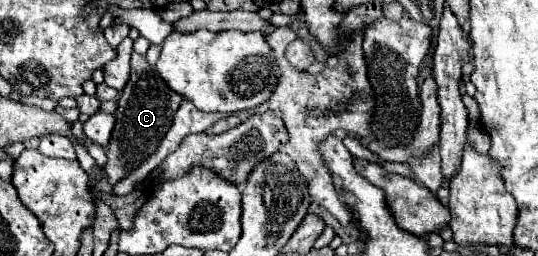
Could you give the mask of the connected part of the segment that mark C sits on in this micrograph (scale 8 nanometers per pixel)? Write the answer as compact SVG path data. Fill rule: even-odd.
M137 52L131 54L131 78L121 92L119 108L115 112L117 124L115 124L115 130L113 130L109 146L107 146L109 160L105 166L105 174L107 174L107 180L111 186L115 182L119 182L125 174L129 174L135 166L139 166L139 162L143 162L145 158L149 158L155 152L163 134L171 128L171 118L173 118L175 110L179 108L181 100L183 98L179 94L175 94L163 82L163 78L159 78L159 74L149 66L145 56L141 56Z

